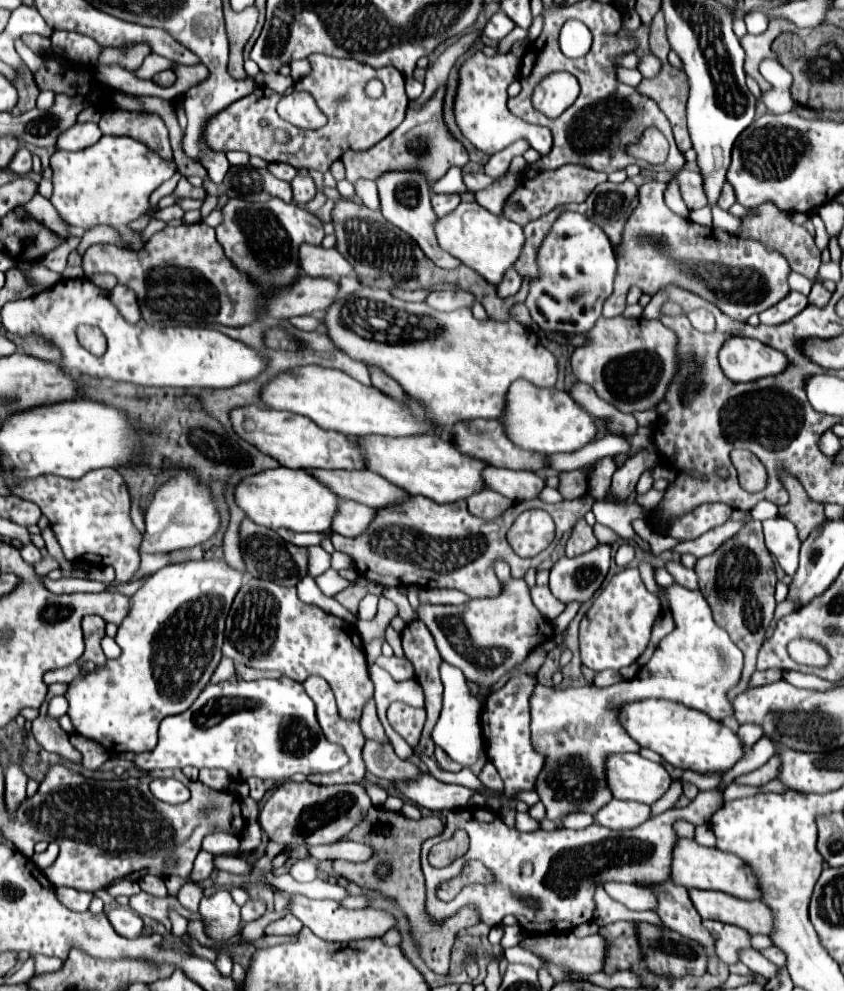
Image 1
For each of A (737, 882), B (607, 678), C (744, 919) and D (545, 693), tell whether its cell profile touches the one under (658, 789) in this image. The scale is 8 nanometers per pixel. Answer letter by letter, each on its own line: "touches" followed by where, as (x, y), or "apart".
A: apart
B: apart
C: apart
D: touches (605, 764)

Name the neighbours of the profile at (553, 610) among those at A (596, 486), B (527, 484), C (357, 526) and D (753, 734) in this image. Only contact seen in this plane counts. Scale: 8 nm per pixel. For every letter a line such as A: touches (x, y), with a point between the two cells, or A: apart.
A: apart
B: apart
C: apart
D: apart

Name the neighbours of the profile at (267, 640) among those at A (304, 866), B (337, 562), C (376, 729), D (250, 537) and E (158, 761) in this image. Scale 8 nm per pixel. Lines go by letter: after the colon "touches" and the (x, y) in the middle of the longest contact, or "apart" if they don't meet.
A: apart
B: apart
C: touches (363, 709)
D: touches (271, 581)
E: touches (294, 679)

